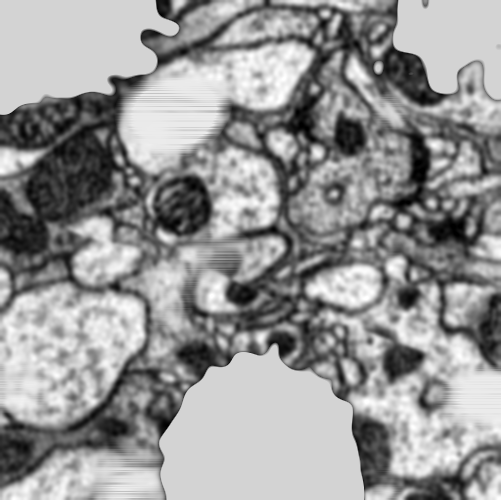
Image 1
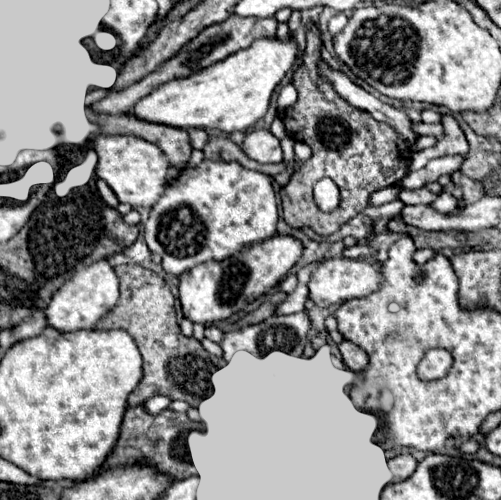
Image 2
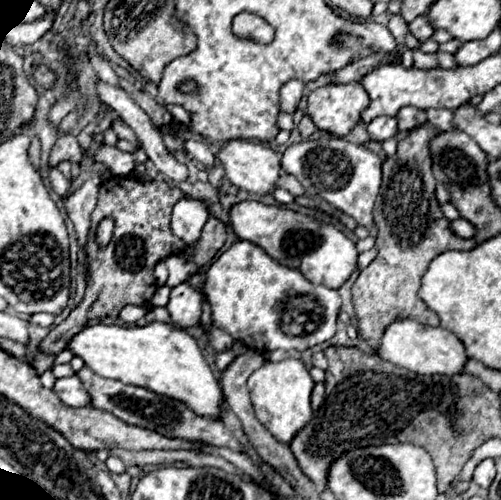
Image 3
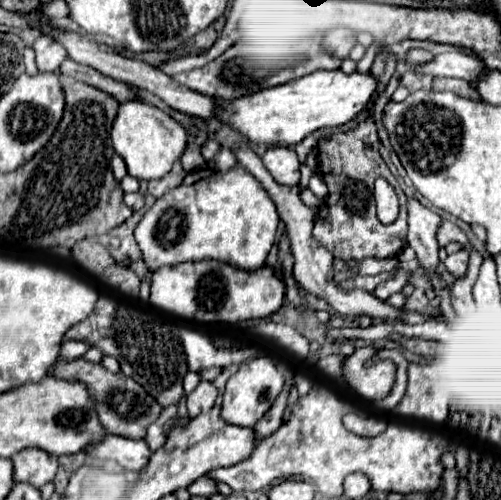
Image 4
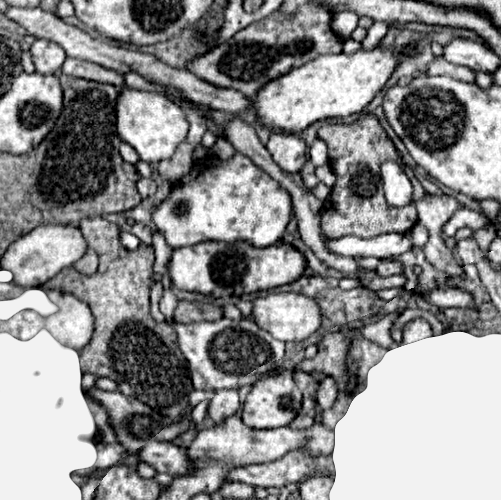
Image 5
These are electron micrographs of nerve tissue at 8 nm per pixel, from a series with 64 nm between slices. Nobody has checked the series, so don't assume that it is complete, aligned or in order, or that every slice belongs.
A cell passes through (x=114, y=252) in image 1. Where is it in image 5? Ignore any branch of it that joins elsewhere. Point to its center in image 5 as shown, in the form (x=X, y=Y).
(x=31, y=261)

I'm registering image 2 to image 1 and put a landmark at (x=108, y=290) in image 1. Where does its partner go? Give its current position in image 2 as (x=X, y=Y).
(x=94, y=323)

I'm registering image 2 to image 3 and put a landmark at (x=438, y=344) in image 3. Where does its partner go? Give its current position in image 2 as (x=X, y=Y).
(x=72, y=320)

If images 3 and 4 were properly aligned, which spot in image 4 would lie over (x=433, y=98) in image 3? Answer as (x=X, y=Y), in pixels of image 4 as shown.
(x=170, y=452)

